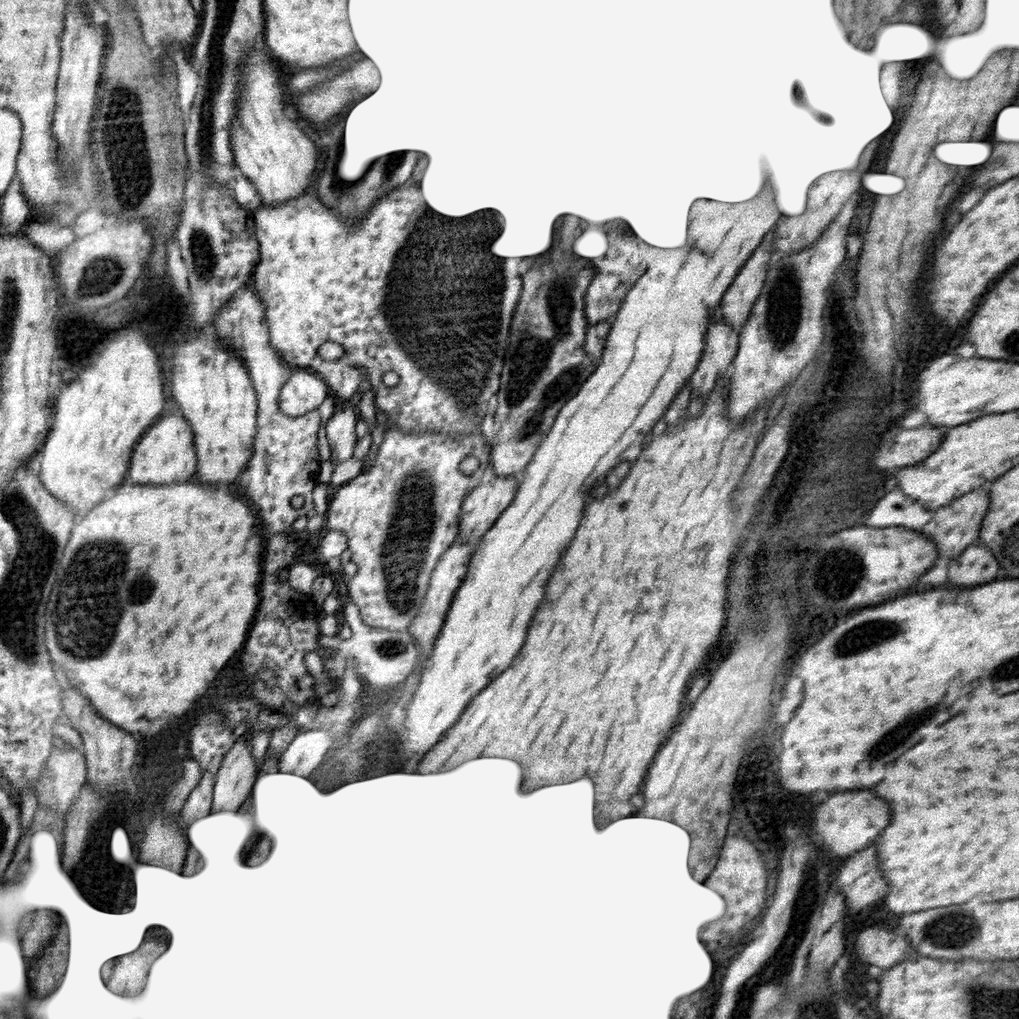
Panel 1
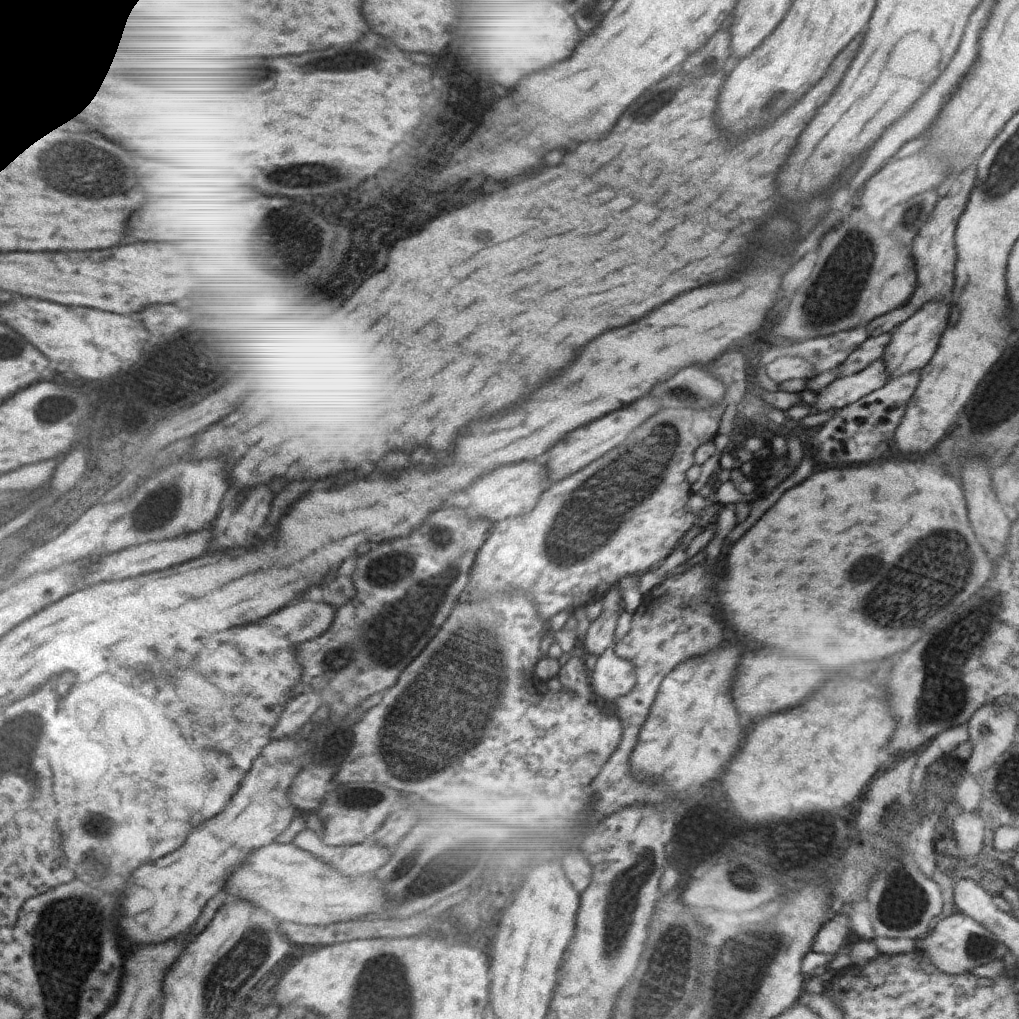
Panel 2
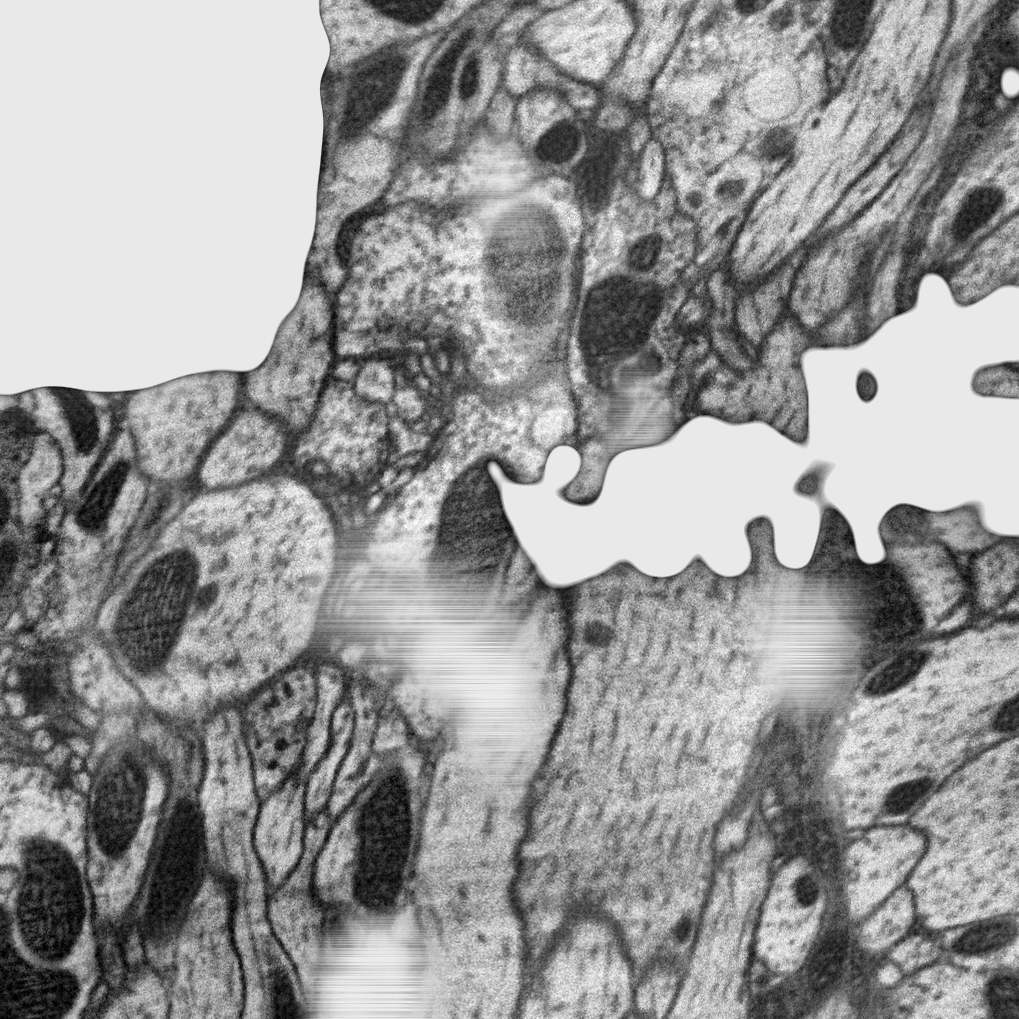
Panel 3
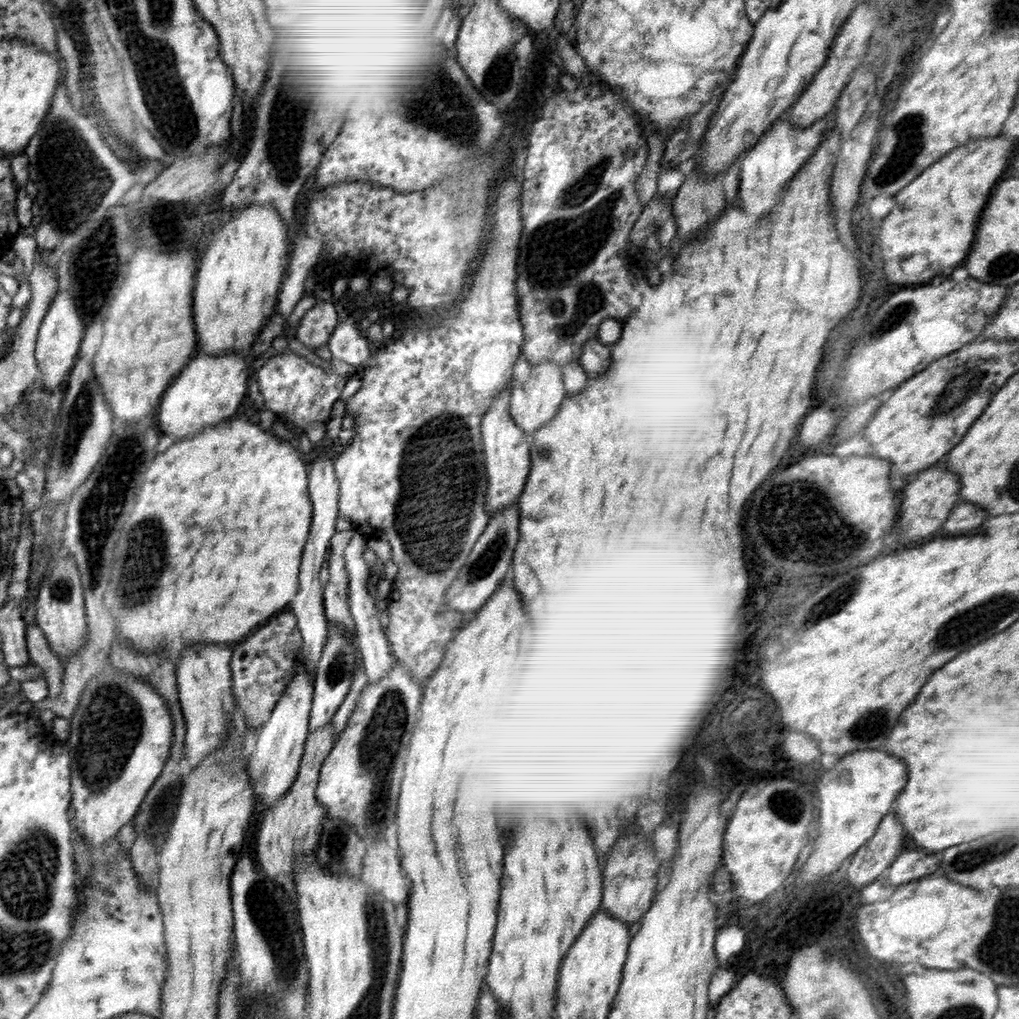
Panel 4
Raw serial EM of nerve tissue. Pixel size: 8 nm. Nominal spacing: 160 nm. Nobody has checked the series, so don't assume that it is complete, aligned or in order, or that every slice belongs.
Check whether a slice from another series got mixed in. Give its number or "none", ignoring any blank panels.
none

